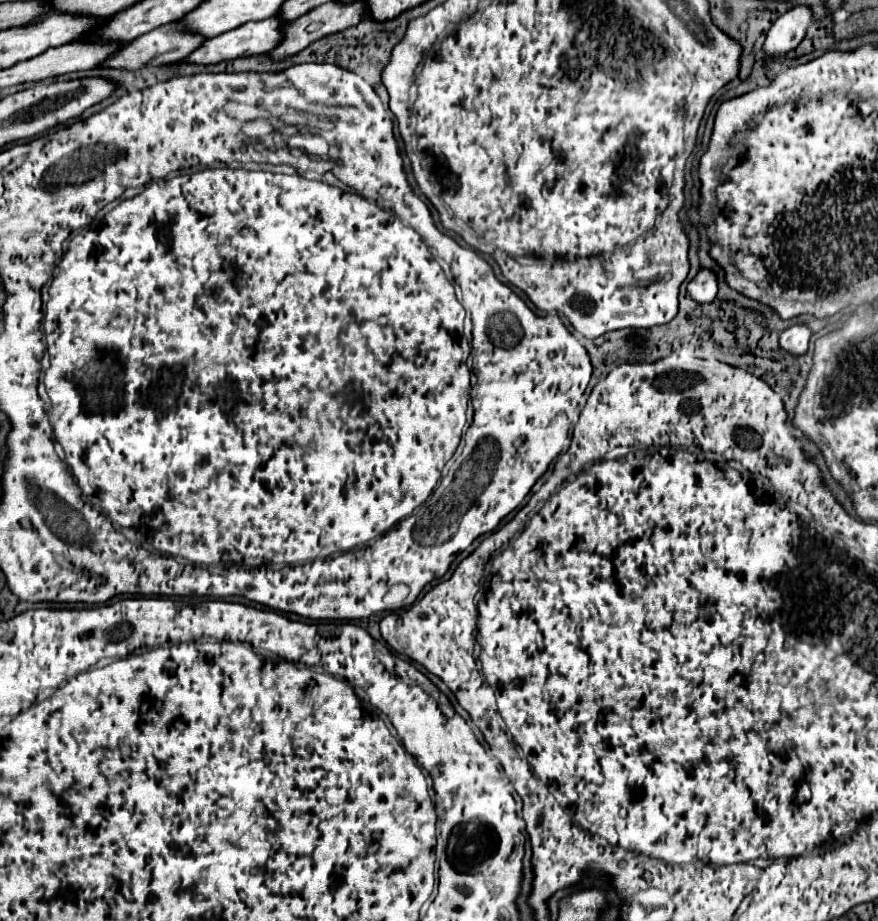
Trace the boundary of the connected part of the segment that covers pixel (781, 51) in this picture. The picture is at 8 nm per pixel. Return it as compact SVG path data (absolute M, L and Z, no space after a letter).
M795 7L785 15L781 15L773 23L765 39L763 45L765 63L771 63L775 57L783 57L791 49L795 49L805 37L809 21L811 21L811 11L807 7Z

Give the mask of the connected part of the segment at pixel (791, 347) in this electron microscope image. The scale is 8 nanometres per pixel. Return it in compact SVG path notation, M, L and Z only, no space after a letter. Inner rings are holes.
M799 323L799 325L791 325L787 327L781 337L779 337L779 345L793 353L793 355L803 355L809 347L809 337L811 337L811 331L805 323Z

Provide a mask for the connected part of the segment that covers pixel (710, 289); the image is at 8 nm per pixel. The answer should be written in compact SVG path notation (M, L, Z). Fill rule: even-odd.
M699 269L699 273L689 281L687 291L691 293L693 301L697 301L697 303L701 303L701 305L711 303L719 291L717 275L711 269Z

